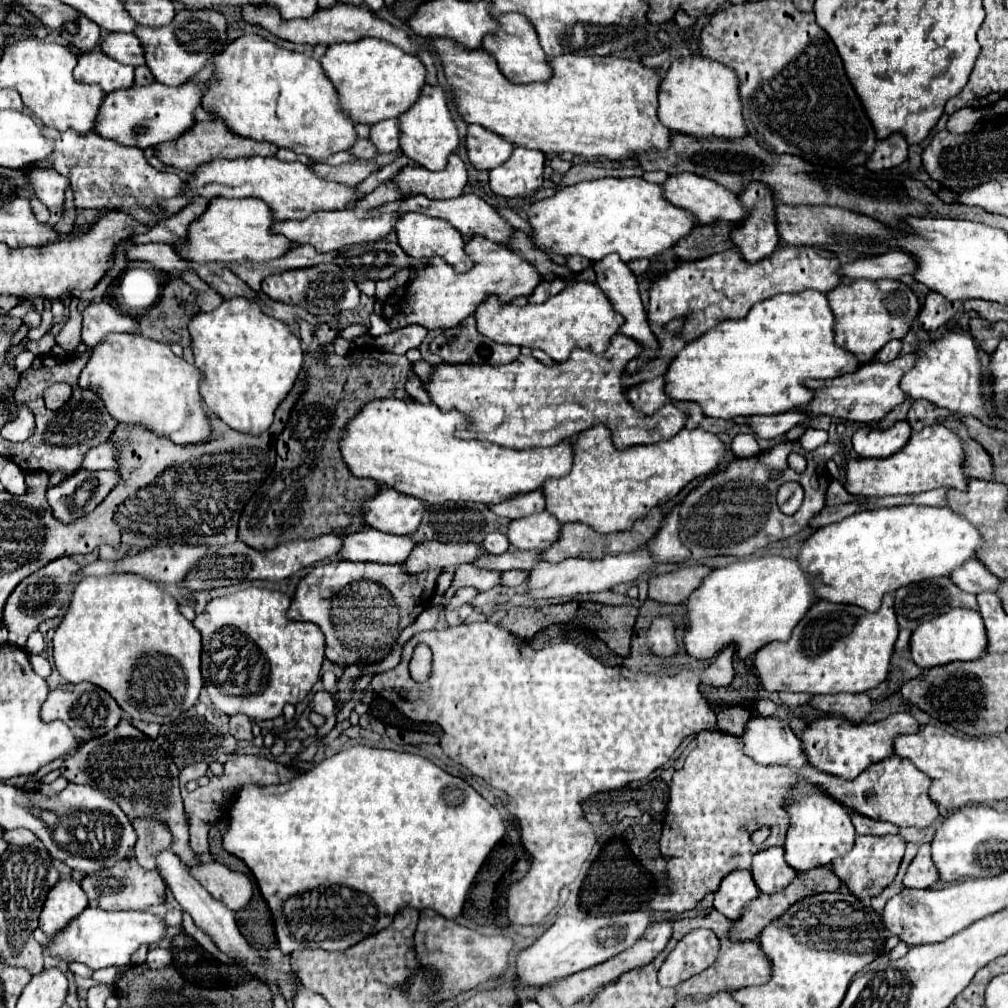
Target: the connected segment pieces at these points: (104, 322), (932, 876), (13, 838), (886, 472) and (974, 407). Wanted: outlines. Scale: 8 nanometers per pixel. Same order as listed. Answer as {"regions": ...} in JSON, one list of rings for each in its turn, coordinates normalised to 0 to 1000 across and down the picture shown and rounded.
{"regions":[[[[91,300],[81,310],[81,339],[85,343],[97,343],[107,331],[123,329],[123,331],[137,331],[139,329],[139,315],[121,312],[115,302],[109,300]]],[[[923,835],[915,837],[909,851],[903,855],[897,869],[897,879],[901,881],[923,881],[931,875],[931,863],[923,851]]],[[[18,821],[18,823],[10,823],[4,827],[4,833],[8,837],[14,837],[14,839],[28,839],[32,835],[36,835],[36,827],[30,825],[30,823],[24,823],[24,821]]],[[[937,421],[919,423],[915,429],[905,429],[901,440],[881,452],[871,456],[845,456],[841,460],[839,486],[847,492],[887,492],[887,490],[913,490],[925,484],[948,484],[958,486],[962,472],[956,468],[958,448],[956,438]]],[[[942,329],[935,333],[931,339],[909,345],[913,351],[909,363],[899,369],[893,377],[893,385],[905,395],[917,395],[933,405],[942,407],[948,413],[966,413],[972,415],[974,421],[982,425],[990,425],[990,415],[978,407],[980,397],[974,391],[974,361],[970,353],[970,345],[962,331]]]]}

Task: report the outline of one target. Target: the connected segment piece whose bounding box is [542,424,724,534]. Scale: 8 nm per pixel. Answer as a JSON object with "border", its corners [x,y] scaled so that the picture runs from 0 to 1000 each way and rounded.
{"border":[[[591,421],[569,437],[569,460],[567,468],[558,474],[546,474],[542,482],[538,482],[542,494],[542,506],[554,514],[556,520],[562,518],[579,518],[585,520],[589,526],[603,530],[603,528],[617,528],[625,526],[631,516],[641,514],[641,510],[649,504],[659,500],[665,494],[671,494],[673,488],[687,476],[706,470],[718,454],[718,438],[696,425],[681,427],[677,425],[671,433],[651,438],[651,440],[631,440],[619,446],[613,446],[607,438],[607,429],[601,421]]]}

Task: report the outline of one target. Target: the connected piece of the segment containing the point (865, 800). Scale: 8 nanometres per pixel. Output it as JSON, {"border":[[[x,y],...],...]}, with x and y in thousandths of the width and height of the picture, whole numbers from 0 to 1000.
{"border":[[[889,748],[871,758],[865,758],[847,774],[837,774],[837,772],[813,766],[810,762],[800,764],[798,770],[804,776],[817,782],[823,790],[827,790],[837,800],[867,813],[879,813],[889,819],[919,821],[931,812],[931,798],[927,798],[927,794],[921,788],[923,784],[921,770],[915,768],[901,752],[893,752]]]}

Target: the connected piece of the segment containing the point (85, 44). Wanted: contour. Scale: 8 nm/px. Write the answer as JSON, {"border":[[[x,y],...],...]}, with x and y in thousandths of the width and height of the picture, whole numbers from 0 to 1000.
{"border":[[[81,16],[77,22],[77,32],[69,34],[63,30],[62,38],[65,42],[69,42],[73,48],[77,48],[77,52],[89,52],[89,50],[93,50],[93,46],[99,40],[99,28],[85,16]]]}

